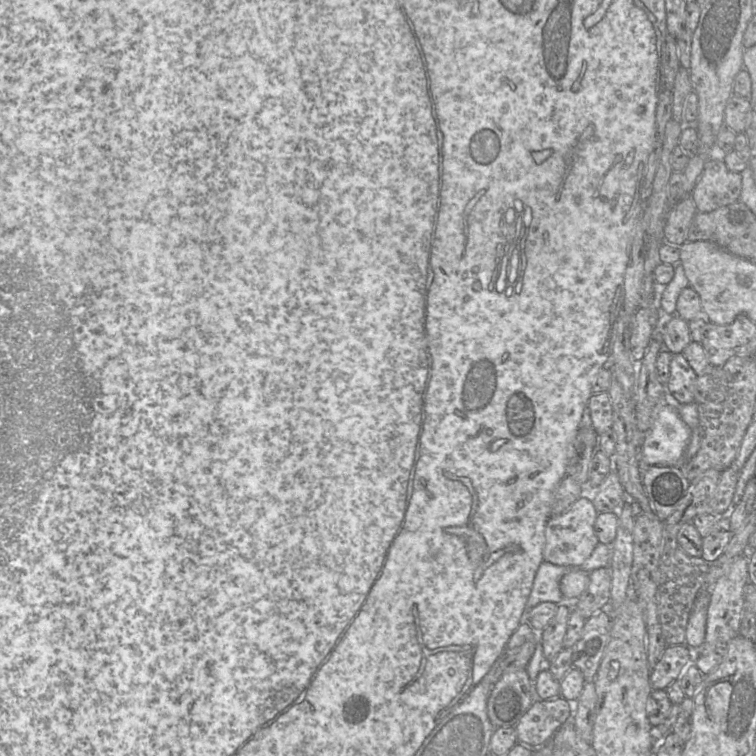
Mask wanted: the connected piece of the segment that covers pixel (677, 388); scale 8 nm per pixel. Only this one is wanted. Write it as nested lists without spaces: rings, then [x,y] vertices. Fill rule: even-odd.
[[[673,354],[670,363],[670,377],[666,385],[670,403],[688,404],[694,402],[692,386],[697,374],[683,354]]]

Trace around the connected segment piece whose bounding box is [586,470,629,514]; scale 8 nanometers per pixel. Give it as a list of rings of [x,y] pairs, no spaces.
[[[615,470],[597,488],[586,494],[590,495],[598,513],[618,514],[629,499]]]

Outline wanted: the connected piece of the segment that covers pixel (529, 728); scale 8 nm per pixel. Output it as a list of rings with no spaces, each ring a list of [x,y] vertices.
[[[565,698],[540,699],[515,725],[517,742],[529,749],[538,749],[549,743],[570,716],[571,704]]]

